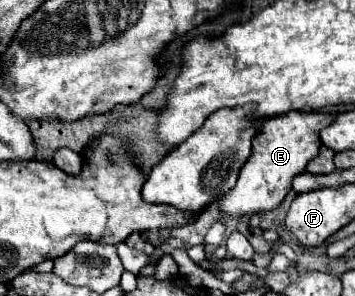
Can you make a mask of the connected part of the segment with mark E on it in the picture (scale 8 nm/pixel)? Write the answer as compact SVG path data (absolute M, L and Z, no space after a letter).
M290 111L280 117L264 119L252 139L252 153L242 165L234 189L218 199L222 215L250 215L258 211L278 209L286 193L292 189L292 179L304 173L310 159L320 151L320 129L328 127L332 117L318 111Z

